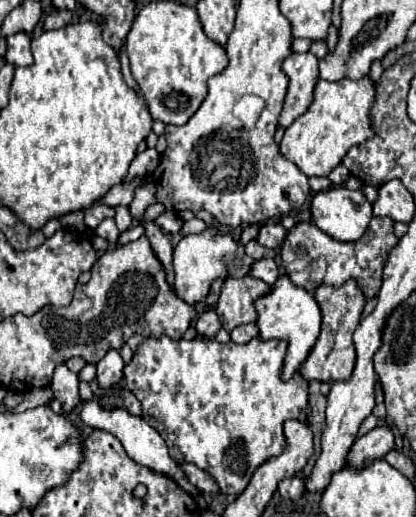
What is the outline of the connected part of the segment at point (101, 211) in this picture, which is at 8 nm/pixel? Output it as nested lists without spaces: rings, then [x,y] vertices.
[[[91,206],[91,208],[85,210],[85,224],[91,230],[95,230],[101,220],[111,218],[111,216],[115,216],[115,210],[113,208],[109,208],[109,206]]]

